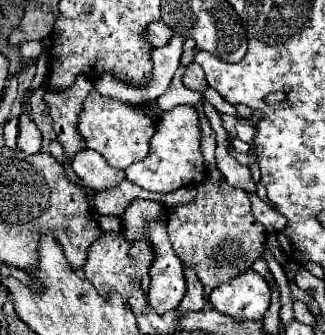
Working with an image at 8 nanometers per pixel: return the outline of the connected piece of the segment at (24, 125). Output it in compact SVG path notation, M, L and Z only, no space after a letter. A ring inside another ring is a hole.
M27 116L19 118L17 146L19 146L19 150L23 150L27 154L37 154L41 150L41 132Z

